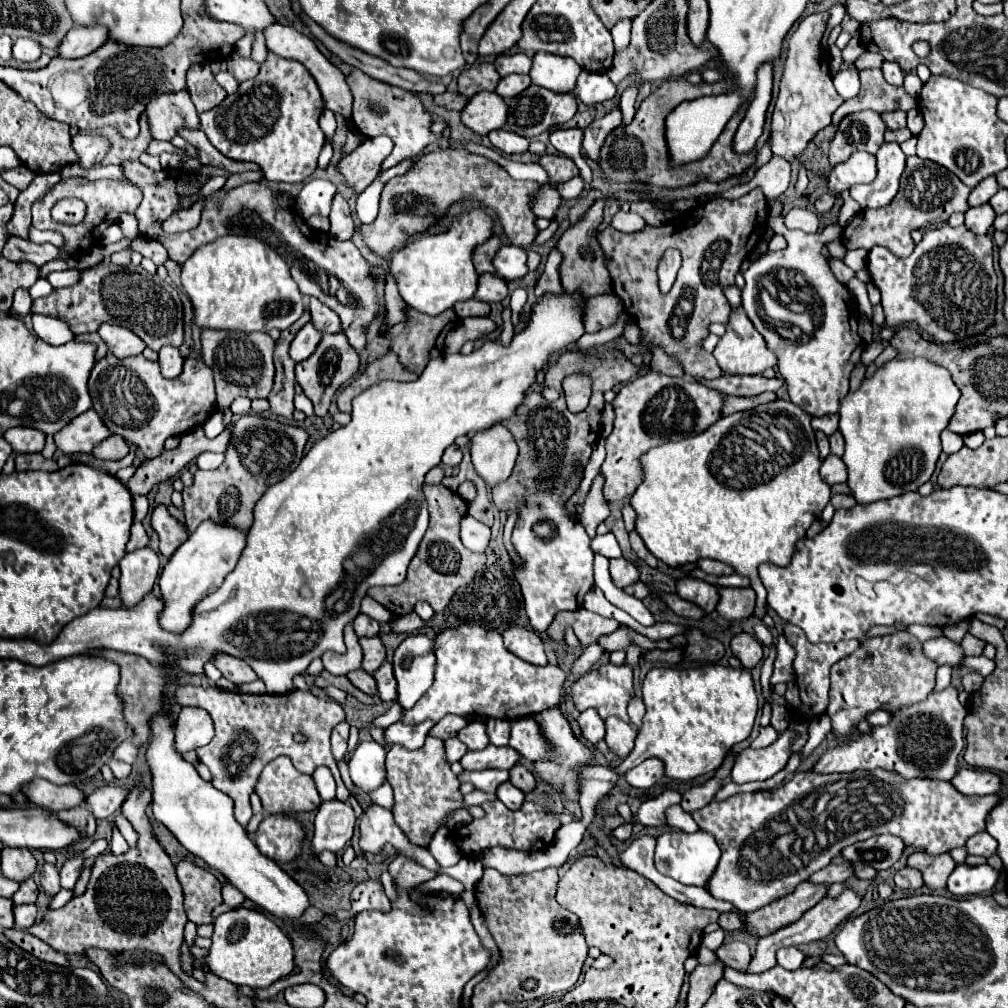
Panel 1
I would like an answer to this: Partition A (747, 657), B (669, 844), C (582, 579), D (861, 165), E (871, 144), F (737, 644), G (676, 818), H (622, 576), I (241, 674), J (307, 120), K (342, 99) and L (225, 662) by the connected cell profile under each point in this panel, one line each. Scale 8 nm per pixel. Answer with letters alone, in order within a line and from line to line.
A F
B
C
D
E
G
H
I L
J
K

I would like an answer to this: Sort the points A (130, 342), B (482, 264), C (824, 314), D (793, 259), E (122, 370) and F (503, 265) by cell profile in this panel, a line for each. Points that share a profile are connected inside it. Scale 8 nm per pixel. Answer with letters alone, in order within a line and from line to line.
A
B
C D
E
F

